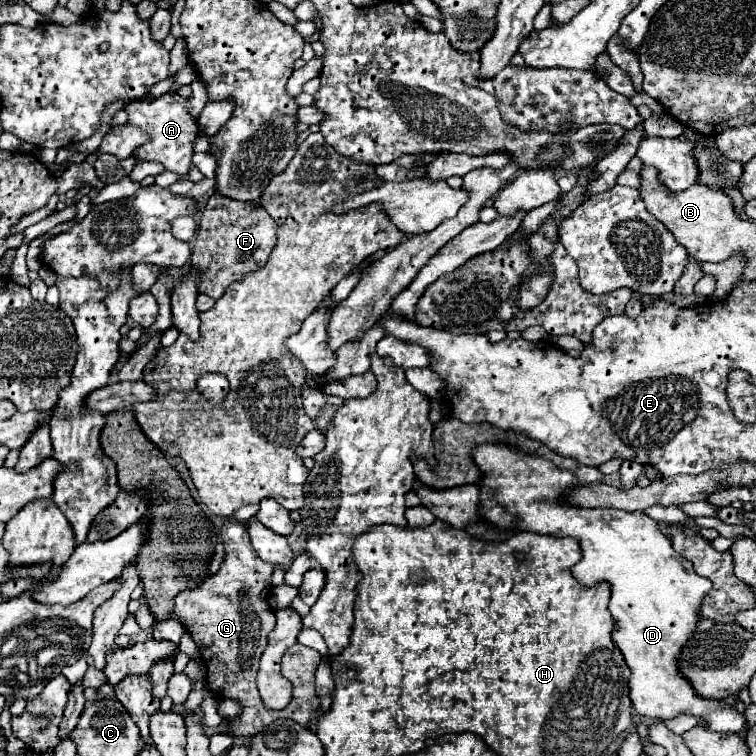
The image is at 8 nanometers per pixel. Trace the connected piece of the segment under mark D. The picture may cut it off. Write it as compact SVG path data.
M487 442L475 446L471 458L483 476L483 482L479 484L479 514L487 524L491 524L497 530L551 534L557 538L571 536L579 542L581 548L581 560L573 568L573 578L577 578L577 582L581 582L583 588L593 588L601 584L601 580L611 586L609 612L615 620L613 642L621 650L631 670L629 694L633 708L639 712L639 716L651 720L669 720L675 718L679 712L689 712L695 716L703 716L703 724L707 724L713 732L741 734L747 730L747 718L741 712L737 712L735 708L721 706L719 700L707 700L697 696L693 686L689 686L689 682L677 672L677 658L681 646L689 640L689 636L695 630L695 624L699 622L699 606L703 596L711 590L711 582L707 578L697 576L693 566L673 550L671 540L661 532L659 524L653 518L649 518L645 512L625 512L615 508L581 508L565 504L563 498L569 494L571 488L581 486L581 482L573 478L573 474L553 466L549 460L529 456L523 450L509 444Z

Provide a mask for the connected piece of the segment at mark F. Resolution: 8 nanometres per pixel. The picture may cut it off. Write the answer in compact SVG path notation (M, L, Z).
M213 194L203 210L195 250L189 260L189 266L201 270L199 292L211 296L213 300L221 298L221 294L225 294L233 282L239 282L245 274L265 266L275 244L277 224L265 208L253 202L239 202Z

